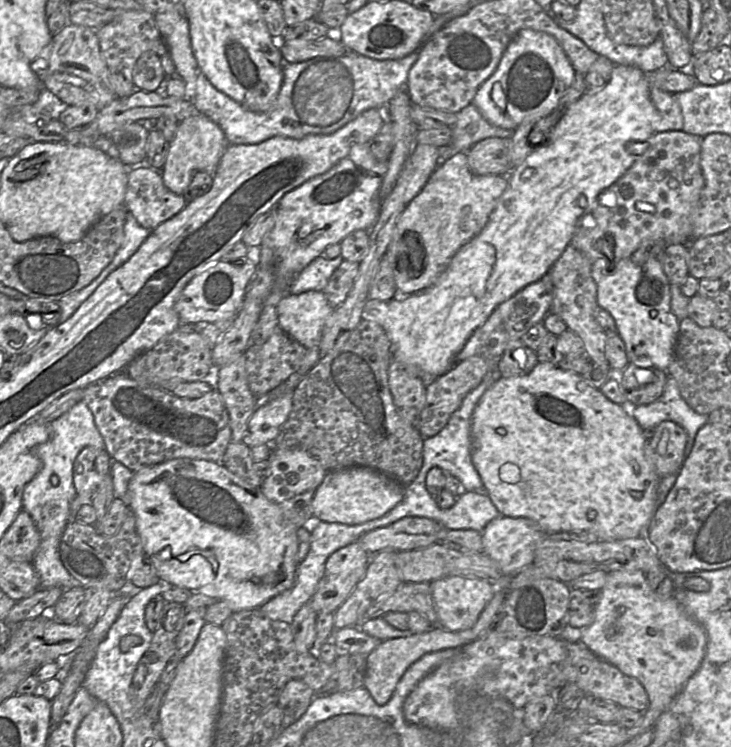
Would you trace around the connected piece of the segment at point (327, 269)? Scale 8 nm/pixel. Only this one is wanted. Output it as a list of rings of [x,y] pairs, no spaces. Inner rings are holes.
[[[340,255],[334,259],[318,256],[296,276],[288,287],[288,293],[298,295],[311,290],[323,292],[330,277],[343,260]]]

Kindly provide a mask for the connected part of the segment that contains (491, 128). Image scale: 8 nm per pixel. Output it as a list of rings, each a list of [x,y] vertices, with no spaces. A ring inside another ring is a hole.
[[[471,103],[457,113],[457,122],[451,128],[451,143],[440,149],[438,165],[459,152],[468,152],[476,143],[491,137],[510,138],[513,131],[491,124]]]

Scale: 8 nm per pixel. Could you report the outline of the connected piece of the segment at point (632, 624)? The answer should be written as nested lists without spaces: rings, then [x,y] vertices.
[[[616,570],[607,574],[600,601],[594,606],[592,623],[575,633],[575,637],[594,654],[616,666],[624,674],[636,678],[644,686],[648,706],[638,723],[641,731],[653,728],[657,718],[682,692],[700,667],[707,644],[707,636],[701,624],[684,611],[674,596],[658,597],[649,586],[646,573],[638,570]]]

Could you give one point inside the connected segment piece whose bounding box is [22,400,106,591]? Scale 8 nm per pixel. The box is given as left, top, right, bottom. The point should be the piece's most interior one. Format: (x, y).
(47, 497)

